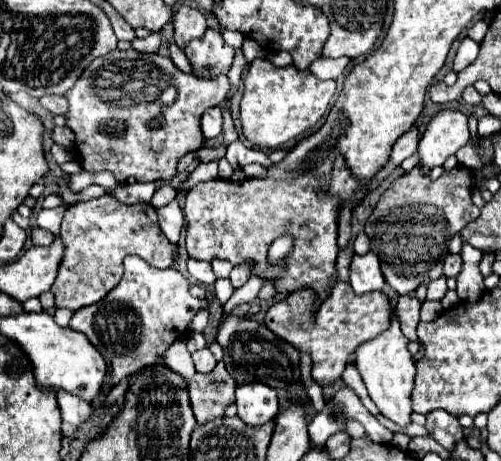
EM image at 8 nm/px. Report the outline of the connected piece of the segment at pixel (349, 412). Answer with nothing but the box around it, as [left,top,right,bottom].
[308,387,392,445]

